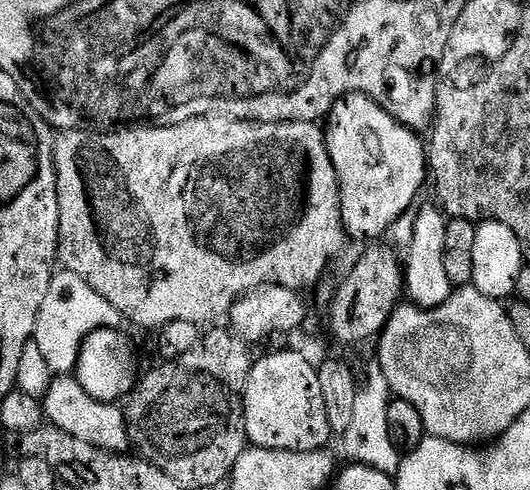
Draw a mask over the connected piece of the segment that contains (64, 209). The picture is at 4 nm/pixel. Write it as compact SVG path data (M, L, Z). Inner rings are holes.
M214 115L214 116L211 116L211 117L196 117L196 118L195 118L195 119L187 119L187 123L179 123L179 124L178 124L178 125L168 125L168 126L167 126L167 127L159 127L159 126L158 126L158 125L154 125L154 126L152 126L152 127L131 127L131 128L128 128L128 129L121 129L121 130L118 130L118 131L88 131L88 130L70 130L70 131L65 131L65 132L62 132L62 133L61 133L61 134L60 134L60 136L58 136L58 137L57 137L57 138L56 138L56 141L55 141L55 144L54 144L54 147L53 147L53 150L54 150L54 151L55 151L55 171L56 171L56 172L57 172L57 190L58 190L58 191L59 191L59 243L58 243L58 244L57 244L57 256L58 256L58 258L59 258L59 261L60 261L60 264L61 264L61 265L62 265L62 266L64 266L64 268L65 268L65 269L66 269L66 270L68 270L68 272L71 272L71 273L73 273L73 274L75 274L75 275L77 275L77 276L78 276L78 277L80 277L80 278L81 278L81 279L83 279L83 281L84 281L84 282L85 282L85 283L87 283L87 284L88 284L88 286L89 286L89 287L91 287L91 289L92 289L92 290L95 290L95 292L96 292L96 293L97 293L97 294L99 294L99 295L101 295L101 296L103 296L103 299L107 299L107 300L108 300L108 301L109 301L109 302L110 302L110 303L111 303L111 305L112 305L112 306L113 306L113 307L115 307L115 309L116 309L116 310L117 310L117 311L119 311L119 312L120 312L120 313L121 313L121 315L122 315L122 318L123 318L123 319L124 319L124 320L125 320L125 321L126 321L126 322L129 322L129 321L131 321L131 322L132 322L132 323L133 323L133 324L135 324L135 325L142 325L142 327L143 327L143 328L145 328L145 329L153 329L153 330L152 330L152 331L157 331L157 330L160 330L160 328L161 328L161 326L162 326L162 325L167 325L167 324L169 324L169 323L175 323L175 322L176 322L176 321L178 321L178 322L179 322L179 323L195 323L195 324L196 324L196 325L197 325L197 326L198 326L198 327L205 327L205 326L208 326L208 325L209 325L209 324L210 324L210 323L217 323L217 322L220 322L220 321L217 321L217 320L219 320L219 319L220 319L220 317L221 317L221 320L222 320L222 318L224 318L224 317L225 317L225 316L226 316L226 314L228 314L228 312L229 312L229 310L230 310L230 309L232 309L232 308L233 308L233 304L234 304L234 303L235 303L235 302L237 302L237 301L238 301L238 300L240 300L240 298L241 298L241 297L244 297L244 296L245 296L245 294L247 294L247 293L249 293L249 292L251 292L251 291L252 291L252 290L253 290L253 289L263 289L263 288L265 288L265 286L266 286L266 285L282 285L282 286L283 286L283 287L287 287L287 288L288 288L288 289L296 289L296 290L298 290L298 291L306 291L306 290L305 290L305 289L309 289L309 288L311 288L311 287L312 287L312 285L313 285L313 284L315 284L315 283L316 283L316 281L317 281L317 280L319 280L319 279L320 279L320 277L321 277L321 276L323 276L323 275L324 275L324 273L325 273L325 268L327 268L327 267L328 267L328 265L329 265L329 264L331 264L331 263L332 263L332 261L333 261L333 260L335 260L335 259L336 259L336 257L337 257L337 256L339 256L339 255L340 255L340 253L341 253L341 252L343 252L343 251L344 251L344 249L345 249L345 241L346 241L346 242L347 242L347 234L346 234L346 232L345 232L345 216L343 216L343 215L342 215L342 213L341 213L341 184L340 184L340 183L339 183L339 175L338 175L338 174L337 174L337 172L336 172L336 171L335 171L335 167L334 167L334 166L333 166L333 164L332 164L332 163L331 163L331 155L330 155L330 154L329 154L329 152L328 152L328 151L327 151L327 143L326 143L326 142L325 142L325 134L324 134L324 132L323 132L323 129L322 129L322 126L321 126L321 125L320 125L320 124L317 124L317 123L314 123L314 122L311 122L311 121L241 121L241 120L239 120L239 118L237 118L237 117L218 117L218 116L216 116L216 115Z

